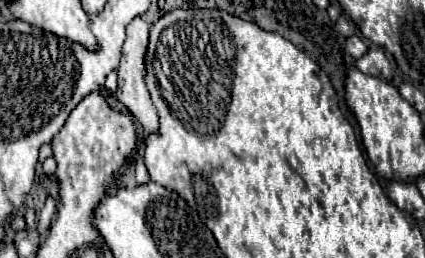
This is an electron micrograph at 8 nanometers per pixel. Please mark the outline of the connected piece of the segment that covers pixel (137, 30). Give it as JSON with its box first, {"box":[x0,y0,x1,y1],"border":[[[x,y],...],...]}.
{"box":[117,16,159,132],"border":[[[135,16],[129,24],[127,24],[127,38],[123,44],[123,52],[121,52],[121,64],[119,64],[119,86],[117,86],[117,98],[119,102],[123,102],[131,114],[139,120],[139,124],[143,126],[145,132],[155,132],[159,128],[159,118],[157,112],[151,104],[147,86],[145,86],[145,50],[147,50],[147,42],[149,42],[149,24],[141,18]]]}

